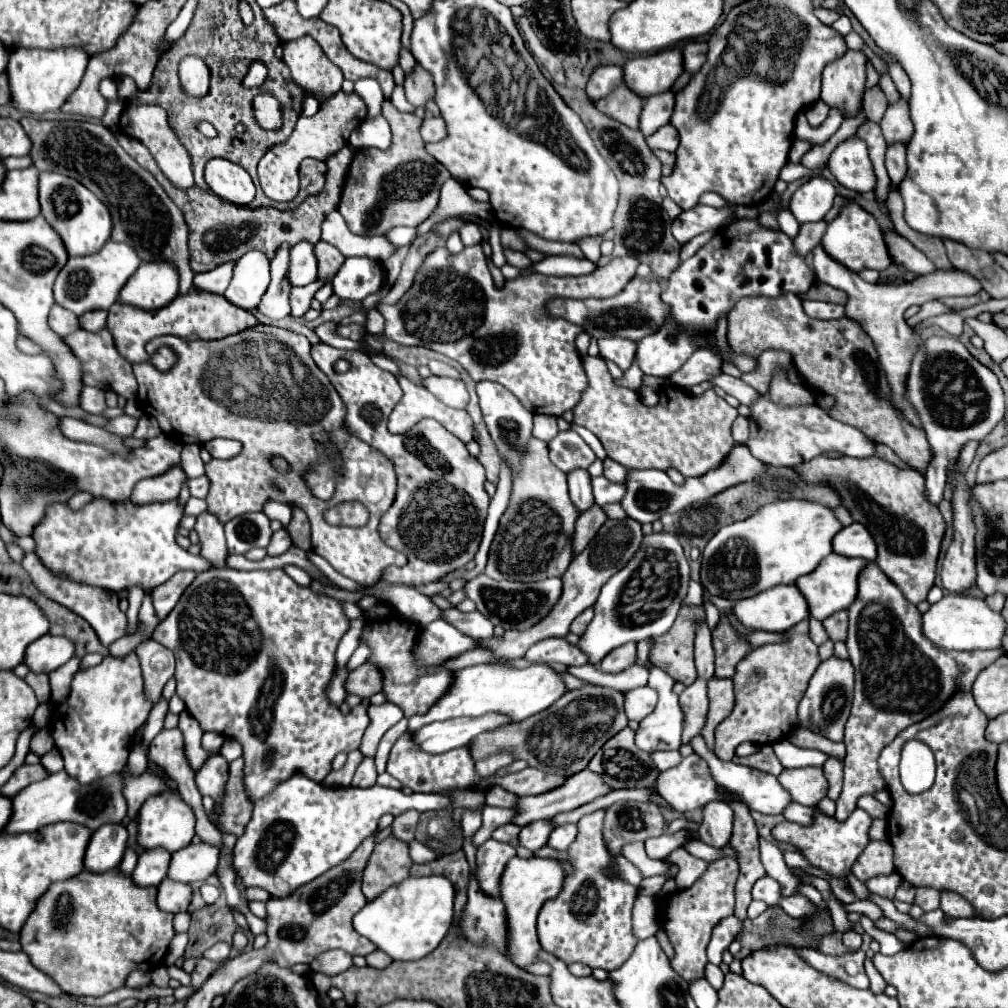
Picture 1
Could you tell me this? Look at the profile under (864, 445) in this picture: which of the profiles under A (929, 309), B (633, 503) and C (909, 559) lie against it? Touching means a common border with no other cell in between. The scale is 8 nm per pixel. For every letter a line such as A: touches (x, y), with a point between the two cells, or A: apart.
A: apart
B: touches (757, 457)
C: touches (858, 457)

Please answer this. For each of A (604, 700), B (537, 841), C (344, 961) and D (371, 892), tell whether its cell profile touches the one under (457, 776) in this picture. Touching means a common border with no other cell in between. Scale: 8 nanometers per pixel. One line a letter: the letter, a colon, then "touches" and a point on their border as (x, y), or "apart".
A: touches (470, 753)
B: apart
C: apart
D: apart

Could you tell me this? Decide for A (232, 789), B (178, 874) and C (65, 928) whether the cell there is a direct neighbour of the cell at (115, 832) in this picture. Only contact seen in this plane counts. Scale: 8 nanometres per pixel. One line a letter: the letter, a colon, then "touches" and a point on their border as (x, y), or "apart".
A: apart
B: apart
C: touches (101, 872)

